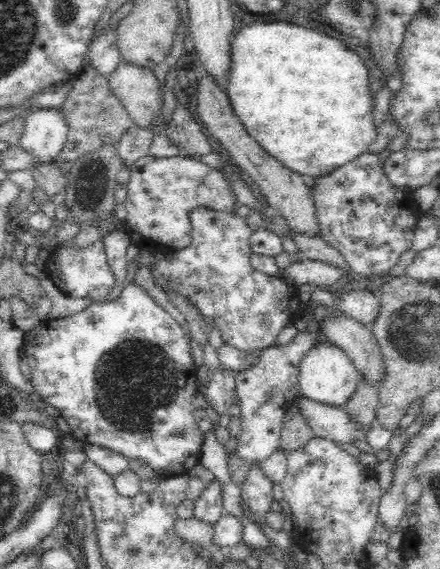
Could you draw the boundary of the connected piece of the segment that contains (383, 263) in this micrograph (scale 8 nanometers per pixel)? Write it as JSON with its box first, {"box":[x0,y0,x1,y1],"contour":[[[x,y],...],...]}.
{"box":[309,152,421,278],"contour":[[[364,152],[327,174],[313,176],[309,187],[318,221],[317,236],[343,256],[356,278],[376,277],[394,267],[401,255],[413,248],[421,214],[412,192],[399,202],[379,153]]]}

